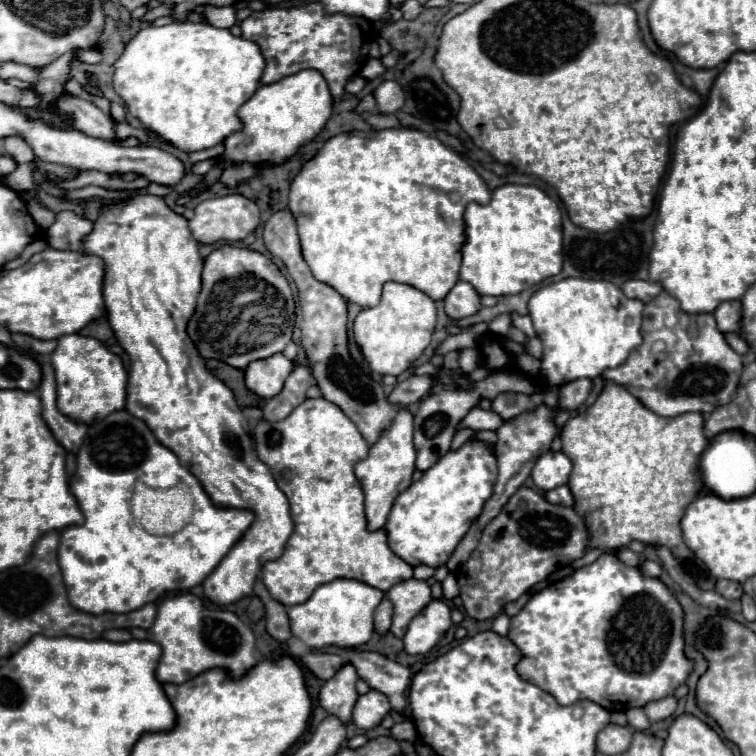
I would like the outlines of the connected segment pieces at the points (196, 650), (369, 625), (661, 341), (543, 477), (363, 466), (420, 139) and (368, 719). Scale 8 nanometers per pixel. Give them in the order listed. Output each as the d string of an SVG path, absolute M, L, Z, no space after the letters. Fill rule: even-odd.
M178 594L162 600L148 638L162 646L162 658L156 668L156 678L162 684L184 684L212 668L222 668L230 678L238 680L260 662L256 658L254 632L234 612L204 606L194 594Z
M338 578L328 584L322 584L312 592L312 596L304 604L288 608L292 634L310 648L362 646L374 634L374 610L380 604L382 596L384 594L380 590L358 580Z
M666 290L644 306L642 316L642 346L636 348L624 364L604 372L602 380L624 386L658 416L712 412L728 404L738 388L742 358L726 344L722 332L716 328L714 316L684 312L680 302Z
M546 452L532 468L532 480L542 490L552 490L568 482L572 462L564 452Z
M400 410L398 416L392 420L392 426L370 448L368 458L360 460L354 466L354 474L360 480L362 492L364 492L364 510L366 510L368 530L374 532L374 530L384 528L388 512L390 512L396 496L412 484L414 460L416 460L416 450L412 444L412 414L406 410Z
M390 128L390 130L368 130L368 132L346 132L330 138L314 158L310 158L298 176L290 184L290 194L288 194L288 210L292 212L296 226L298 226L298 236L302 244L302 256L306 264L310 266L312 274L316 280L336 288L340 296L346 300L368 308L376 306L380 300L382 284L384 282L402 282L408 286L414 286L428 294L432 300L442 300L448 290L458 282L458 270L460 270L460 244L464 242L464 210L470 202L478 204L488 204L490 202L490 190L484 184L484 180L476 174L476 170L452 148L448 148L444 142L440 142L436 136L420 132L416 128Z
M370 690L368 694L358 698L358 702L354 706L352 722L362 730L372 730L384 720L384 716L388 712L390 712L388 698L376 690Z

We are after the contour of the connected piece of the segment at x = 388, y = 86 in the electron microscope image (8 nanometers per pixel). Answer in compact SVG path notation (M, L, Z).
M382 82L376 90L374 90L374 98L376 98L376 104L378 104L378 110L380 114L394 114L402 108L404 104L404 94L402 94L402 88L398 82Z

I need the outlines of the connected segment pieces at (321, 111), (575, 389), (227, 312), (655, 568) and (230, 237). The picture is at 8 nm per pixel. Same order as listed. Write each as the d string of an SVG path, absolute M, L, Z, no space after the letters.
M304 70L286 76L280 82L260 86L256 94L238 110L238 118L244 128L224 140L224 152L220 158L226 168L254 162L266 166L278 166L288 162L304 144L312 142L326 126L332 112L332 96L326 80L316 70Z
M574 380L564 384L560 388L560 406L566 410L578 408L580 404L584 404L592 388L594 388L594 380Z
M222 246L204 260L202 292L198 296L196 312L188 322L188 334L204 358L216 358L234 368L244 370L252 360L268 358L276 352L282 352L286 344L292 340L292 328L294 328L294 296L288 280L270 258L248 248Z
M644 560L638 568L640 568L640 572L642 572L644 576L650 576L650 578L658 578L660 572L662 572L660 564L656 564L656 562L652 562L652 560Z
M230 194L230 196L218 196L212 200L204 200L194 208L194 218L188 222L192 236L202 242L202 244L214 244L218 240L228 240L228 242L238 242L244 240L248 234L256 230L260 224L260 210L258 206L240 196L240 194Z

